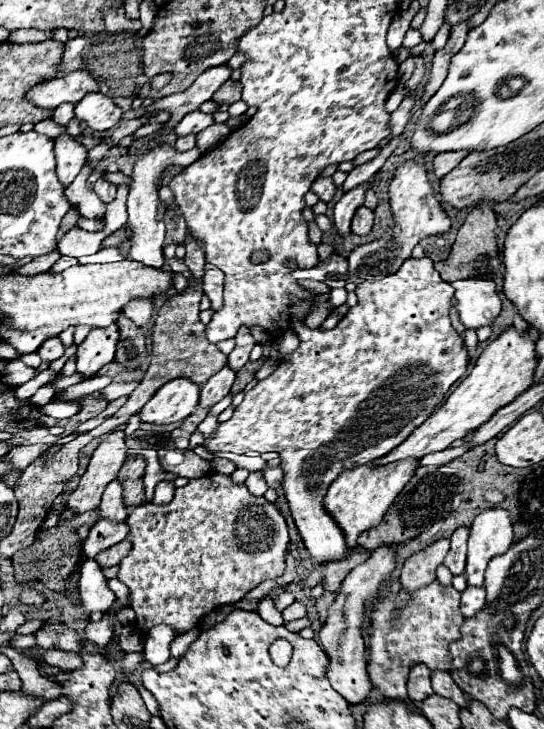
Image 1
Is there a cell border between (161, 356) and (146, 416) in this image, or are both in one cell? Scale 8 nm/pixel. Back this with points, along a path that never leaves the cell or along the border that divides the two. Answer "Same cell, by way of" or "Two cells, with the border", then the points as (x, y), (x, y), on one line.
Two cells, with the border (139, 414), (144, 405), (156, 394), (156, 391), (168, 383), (168, 381), (184, 378), (201, 386)

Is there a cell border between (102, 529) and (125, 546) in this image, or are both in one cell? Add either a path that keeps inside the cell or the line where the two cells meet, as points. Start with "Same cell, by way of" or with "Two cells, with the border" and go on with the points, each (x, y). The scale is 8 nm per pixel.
Two cells, with the border (95, 559), (98, 553), (127, 539)

